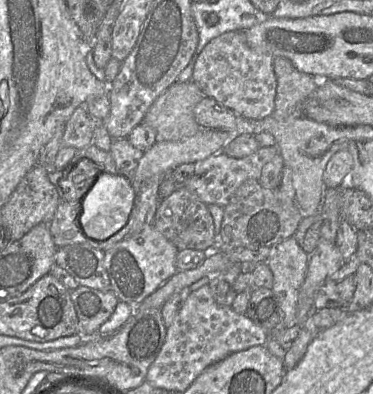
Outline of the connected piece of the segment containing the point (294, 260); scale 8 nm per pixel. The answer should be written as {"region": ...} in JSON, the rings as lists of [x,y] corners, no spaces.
{"region":[[[294,236],[270,247],[266,265],[273,275],[271,291],[284,312],[284,328],[296,324],[296,307],[300,289],[308,270],[309,255]]]}

